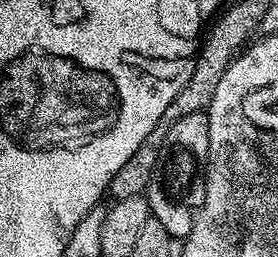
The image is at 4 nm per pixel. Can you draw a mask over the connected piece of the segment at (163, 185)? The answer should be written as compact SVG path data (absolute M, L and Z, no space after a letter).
M206 112L185 114L167 128L159 165L151 174L145 193L153 219L161 222L173 238L185 238L193 230L195 216L205 202L207 163L209 162L209 118Z

